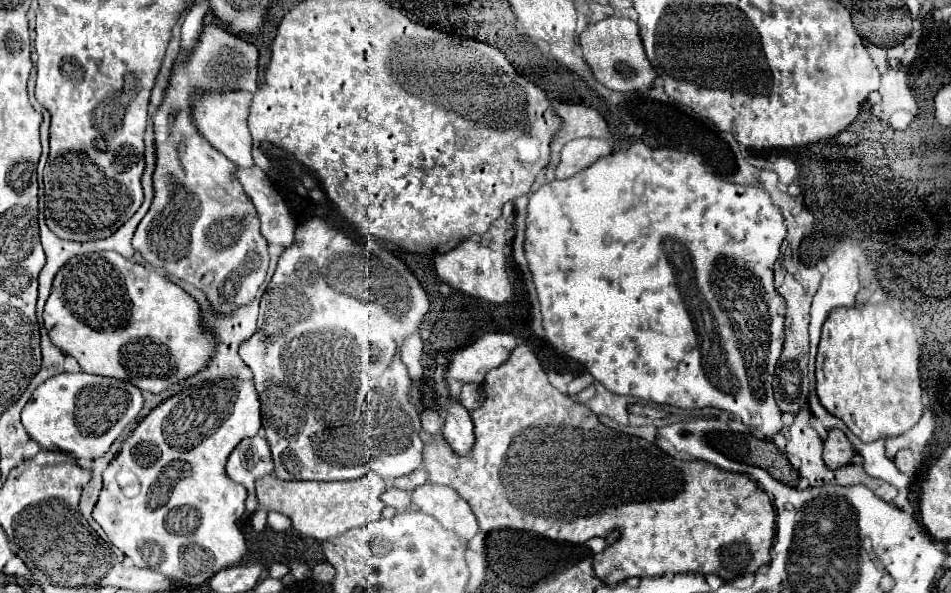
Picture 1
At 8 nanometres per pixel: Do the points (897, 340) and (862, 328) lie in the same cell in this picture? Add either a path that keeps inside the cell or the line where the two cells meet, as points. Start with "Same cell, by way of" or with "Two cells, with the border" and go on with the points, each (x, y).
Same cell, by way of (895, 336), (864, 336)

